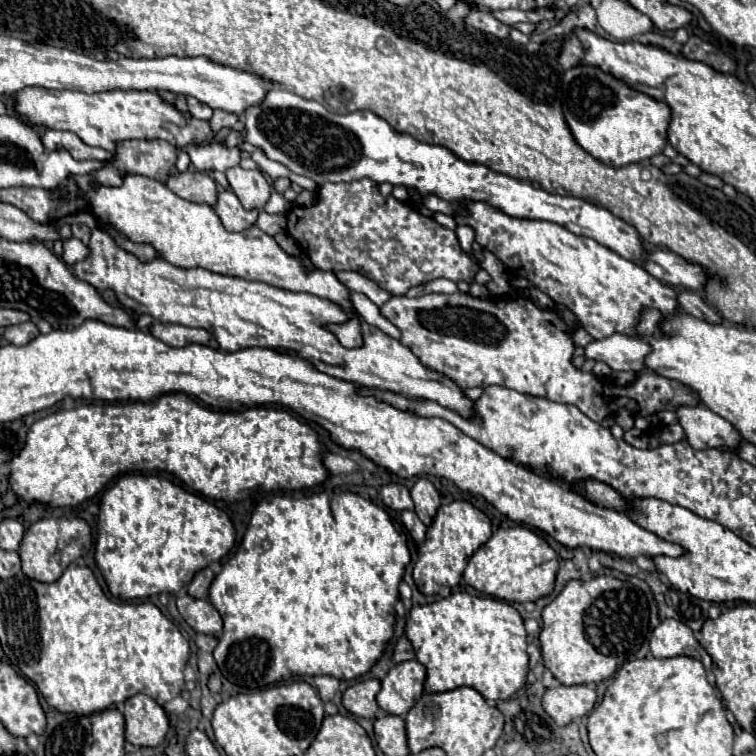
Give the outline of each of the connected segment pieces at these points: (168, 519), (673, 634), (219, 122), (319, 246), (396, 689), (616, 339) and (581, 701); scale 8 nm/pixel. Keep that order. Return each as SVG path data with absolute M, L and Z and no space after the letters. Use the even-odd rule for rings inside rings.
M124 475L102 495L98 513L96 563L114 597L146 599L158 593L178 593L194 573L212 561L220 561L234 547L234 527L226 513L204 497L188 493L180 485L154 475Z
M664 619L652 633L650 651L654 657L676 657L688 655L704 663L706 671L712 671L710 655L700 647L692 629L678 619Z
M214 110L212 118L209 120L210 128L213 134L216 134L223 127L230 127L233 130L244 130L244 123L230 113L220 110Z
M368 179L320 185L312 207L288 211L286 231L318 269L358 271L392 295L404 295L410 287L438 277L454 283L474 281L478 271L478 265L460 249L454 231L418 213L406 201L384 197L376 181Z
M416 659L396 665L382 681L382 689L376 695L378 707L390 715L406 715L422 695L424 677L426 667Z
M614 333L610 337L590 341L584 349L584 357L602 361L614 371L642 371L648 351L648 343L638 337Z
M560 685L556 689L546 689L542 697L544 711L556 721L556 725L568 725L578 717L592 711L596 703L596 691L590 685Z

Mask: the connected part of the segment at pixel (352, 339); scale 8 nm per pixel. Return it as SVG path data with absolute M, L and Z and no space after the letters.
M352 319L344 325L328 325L328 329L338 337L338 341L344 347L360 347L362 345L362 333L358 319Z

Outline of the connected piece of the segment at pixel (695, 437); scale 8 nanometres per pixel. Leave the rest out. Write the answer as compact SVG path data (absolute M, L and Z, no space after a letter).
M680 405L674 409L674 413L694 449L734 447L742 441L738 431L726 419L704 405Z

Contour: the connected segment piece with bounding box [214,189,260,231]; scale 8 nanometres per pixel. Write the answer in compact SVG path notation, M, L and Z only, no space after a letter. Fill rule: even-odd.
M222 189L218 193L218 203L214 207L214 211L218 213L218 217L222 219L224 227L230 229L230 231L244 231L244 229L250 229L256 219L258 219L258 209L244 209L238 201L238 197L228 191L228 189Z

